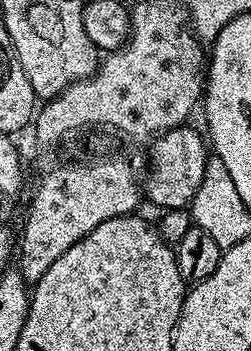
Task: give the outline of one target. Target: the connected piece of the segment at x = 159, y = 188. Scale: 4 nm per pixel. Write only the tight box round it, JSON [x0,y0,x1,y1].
[144,126,208,209]

